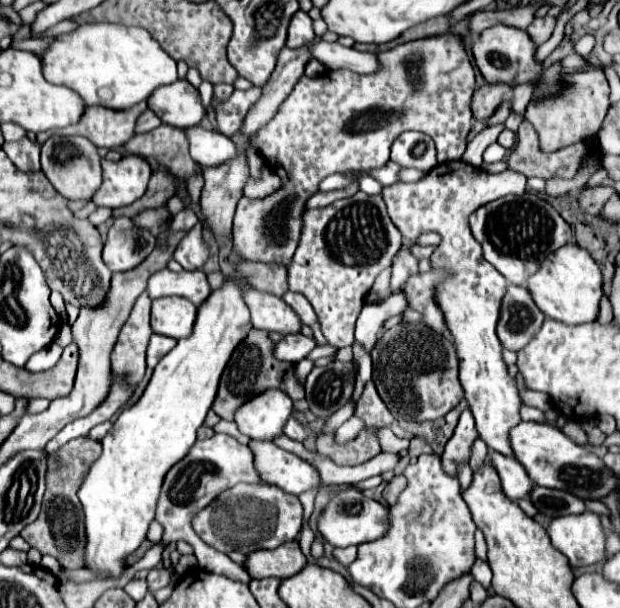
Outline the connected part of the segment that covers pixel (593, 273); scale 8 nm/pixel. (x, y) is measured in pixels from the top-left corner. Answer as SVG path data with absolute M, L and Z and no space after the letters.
M566 244L558 248L558 252L550 254L550 258L542 262L540 270L528 280L528 290L532 294L532 300L536 302L536 306L542 310L546 318L570 326L594 322L598 318L600 298L604 296L600 266L586 250L574 244Z

